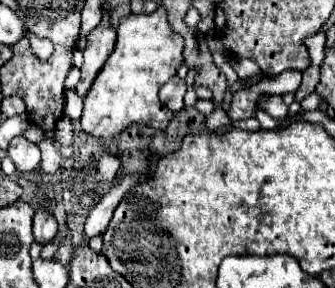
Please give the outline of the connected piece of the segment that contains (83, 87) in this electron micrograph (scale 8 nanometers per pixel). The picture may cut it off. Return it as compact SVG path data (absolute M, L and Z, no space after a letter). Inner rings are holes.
M107 16L101 20L101 24L87 36L89 44L87 48L83 50L83 56L85 56L85 64L81 66L81 80L75 88L75 92L85 98L87 92L91 90L97 74L101 72L101 68L105 66L105 60L107 56L113 52L115 48L115 30L111 28Z

